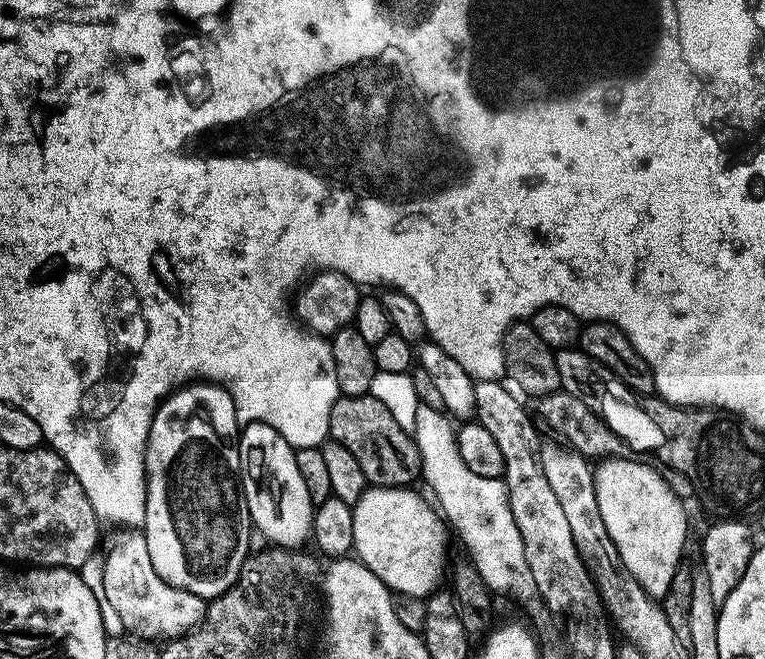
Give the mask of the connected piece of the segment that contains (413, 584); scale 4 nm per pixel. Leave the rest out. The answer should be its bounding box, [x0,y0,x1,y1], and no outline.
[353,486,446,598]

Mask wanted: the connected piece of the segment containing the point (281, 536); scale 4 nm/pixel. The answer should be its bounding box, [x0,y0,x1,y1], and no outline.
[238,422,314,548]

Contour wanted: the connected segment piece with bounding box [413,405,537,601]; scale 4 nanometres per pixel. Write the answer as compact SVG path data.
M421 405L418 408L416 412L416 428L413 432L413 440L419 448L421 479L425 480L427 486L432 490L435 498L439 502L437 502L437 505L440 507L443 517L450 523L450 526L452 522L453 528L456 530L465 548L468 550L468 553L466 554L469 558L469 561L475 566L475 569L478 570L478 574L481 574L482 580L486 582L488 588L491 589L493 593L500 594L500 592L502 592L504 594L510 594L513 596L513 599L520 601L521 598L530 596L532 592L537 592L537 583L534 579L533 571L526 563L526 552L522 543L522 534L519 533L518 524L516 521L514 521L513 511L510 510L508 488L505 486L503 479L479 477L478 474L474 473L474 470L470 470L470 468L466 466L466 462L462 461L461 455L458 454L455 429L456 428L453 424L453 421L443 411L434 410L424 405Z

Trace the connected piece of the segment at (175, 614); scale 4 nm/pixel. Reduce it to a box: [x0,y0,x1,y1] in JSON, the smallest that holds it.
[102,530,206,639]

